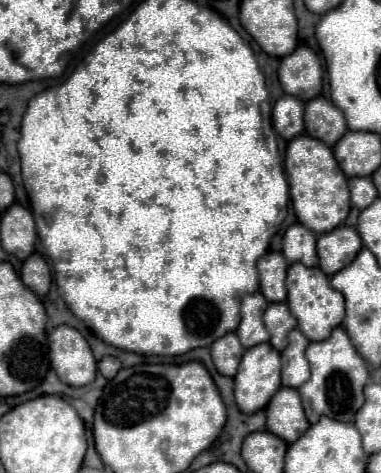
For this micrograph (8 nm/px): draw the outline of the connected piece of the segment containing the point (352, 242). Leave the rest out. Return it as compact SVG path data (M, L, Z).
M337 226L333 232L325 232L317 238L319 268L331 276L353 262L353 256L361 248L361 238L351 226Z

